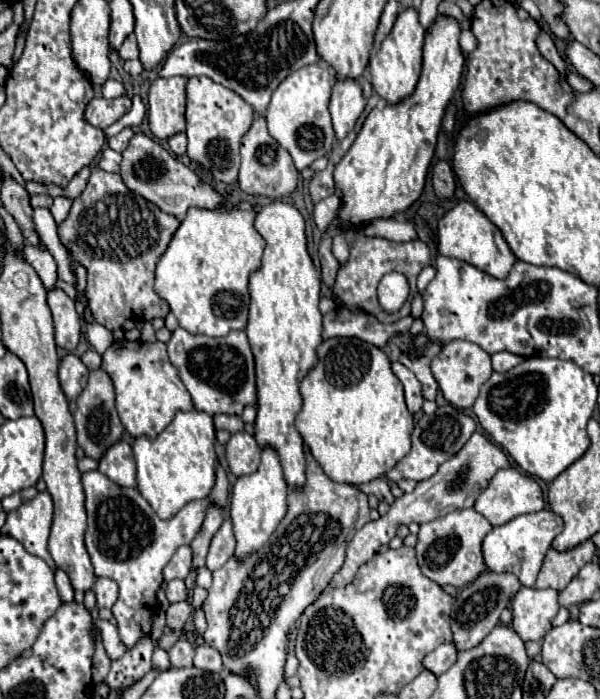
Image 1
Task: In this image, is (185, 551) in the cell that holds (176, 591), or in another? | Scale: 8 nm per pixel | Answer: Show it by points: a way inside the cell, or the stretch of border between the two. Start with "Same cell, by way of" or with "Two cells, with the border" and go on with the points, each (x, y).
Two cells, with the border (167, 582), (176, 579), (184, 580)

